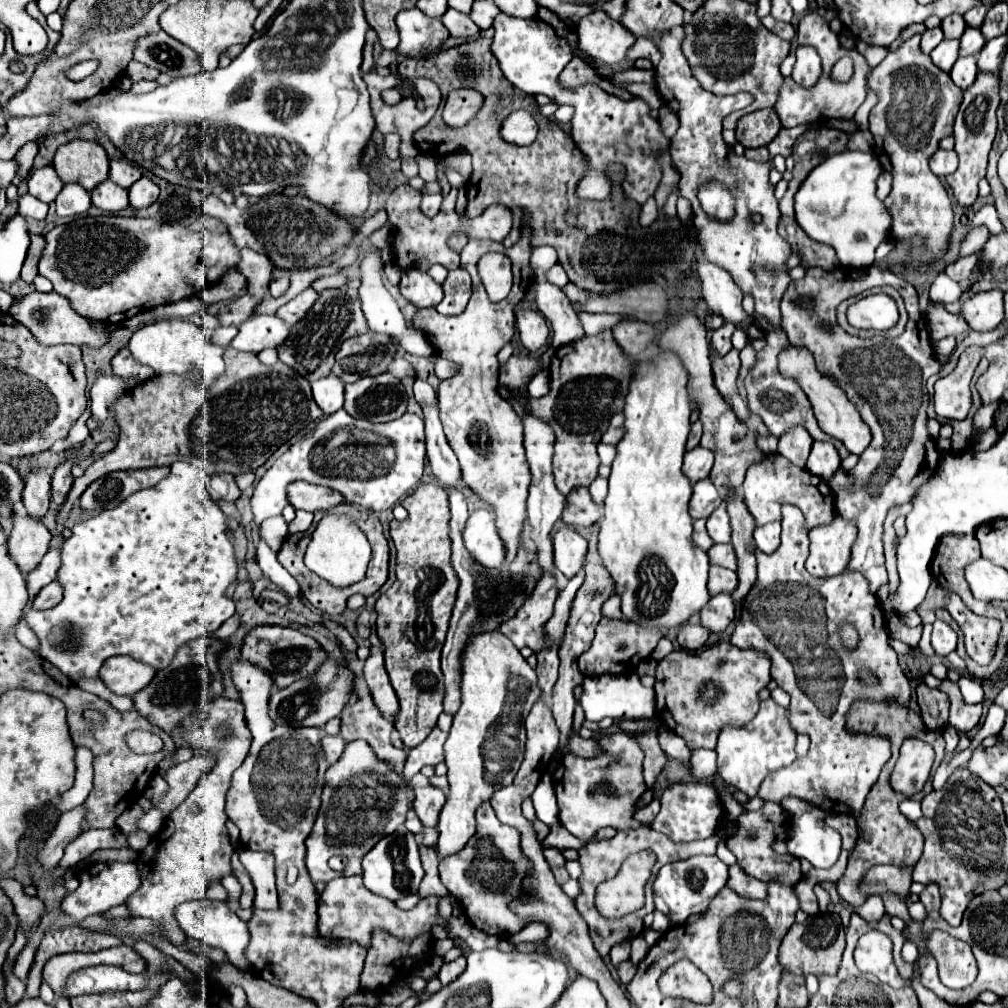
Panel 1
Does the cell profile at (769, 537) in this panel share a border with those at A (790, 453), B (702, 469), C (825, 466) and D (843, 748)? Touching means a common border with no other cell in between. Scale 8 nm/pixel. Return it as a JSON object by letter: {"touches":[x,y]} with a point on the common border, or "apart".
{"A":"apart","B":"apart","C":"apart","D":{"touches":[778,545]}}

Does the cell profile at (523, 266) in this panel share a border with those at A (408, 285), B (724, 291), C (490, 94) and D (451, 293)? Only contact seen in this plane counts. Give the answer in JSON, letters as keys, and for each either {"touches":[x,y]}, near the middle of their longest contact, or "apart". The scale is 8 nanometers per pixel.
{"A":{"touches":[425,308]},"B":"apart","C":{"touches":[531,234]},"D":{"touches":[468,299]}}

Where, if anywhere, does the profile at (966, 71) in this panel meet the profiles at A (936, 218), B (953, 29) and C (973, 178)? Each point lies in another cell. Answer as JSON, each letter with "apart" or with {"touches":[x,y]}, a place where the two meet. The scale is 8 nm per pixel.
{"A":{"touches":[954,82]},"B":"apart","C":{"touches":[973,82]}}

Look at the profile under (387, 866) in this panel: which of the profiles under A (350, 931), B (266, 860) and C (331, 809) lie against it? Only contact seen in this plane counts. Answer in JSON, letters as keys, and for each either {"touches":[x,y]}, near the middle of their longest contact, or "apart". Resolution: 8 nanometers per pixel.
{"A":{"touches":[375,892]},"B":"apart","C":{"touches":[374,845]}}

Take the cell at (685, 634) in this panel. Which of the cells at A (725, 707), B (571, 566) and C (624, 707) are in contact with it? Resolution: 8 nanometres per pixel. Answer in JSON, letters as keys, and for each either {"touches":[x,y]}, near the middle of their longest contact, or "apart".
{"A":{"touches":[691,652]},"B":"apart","C":"apart"}

